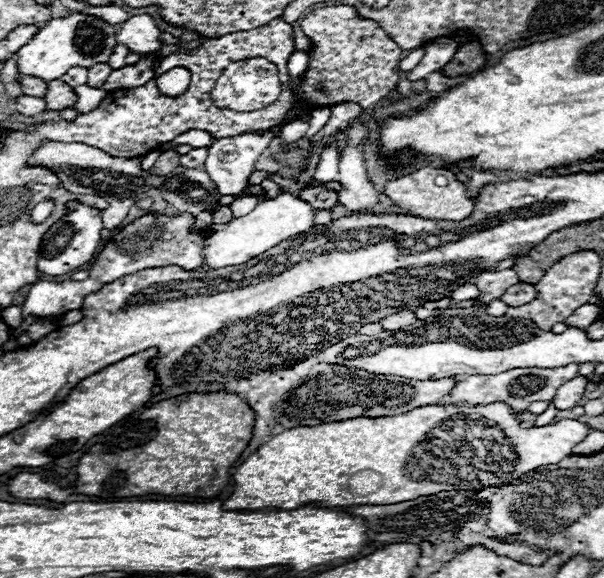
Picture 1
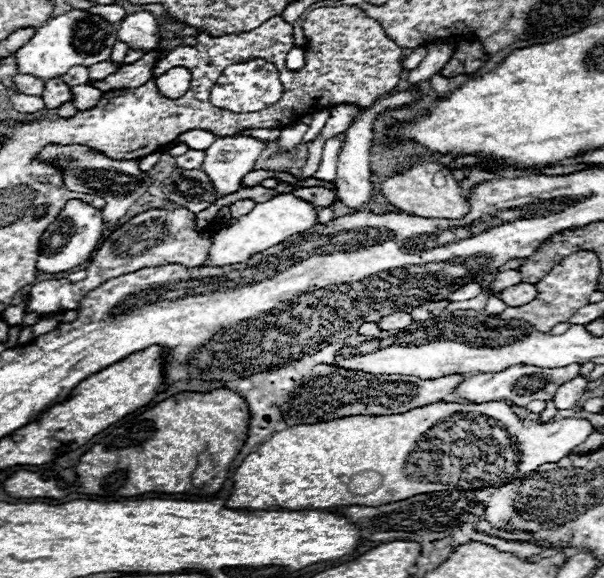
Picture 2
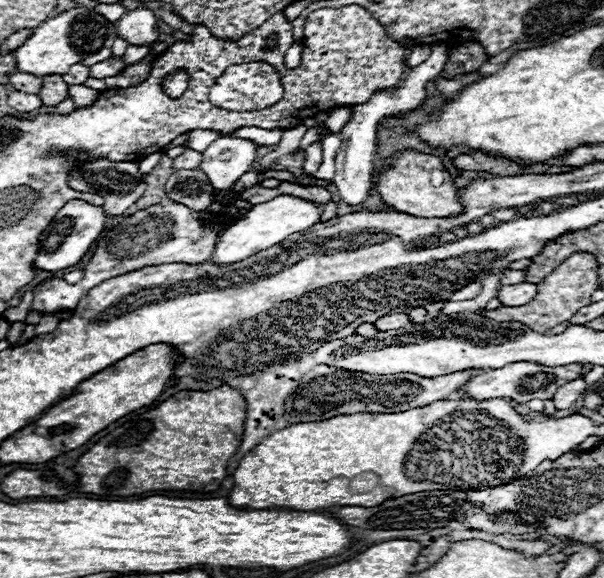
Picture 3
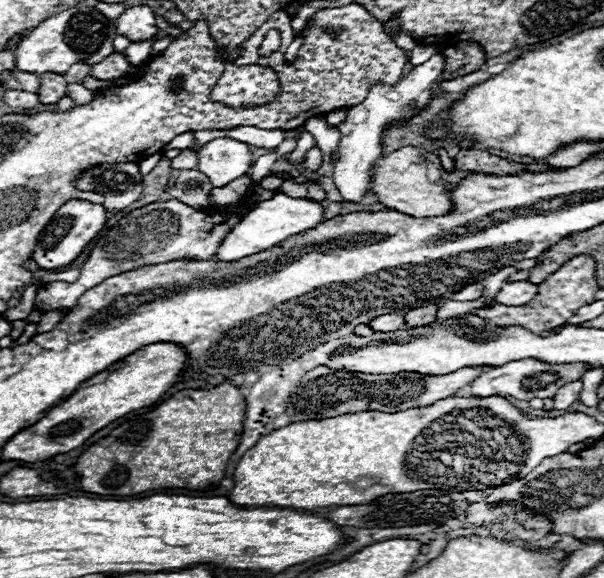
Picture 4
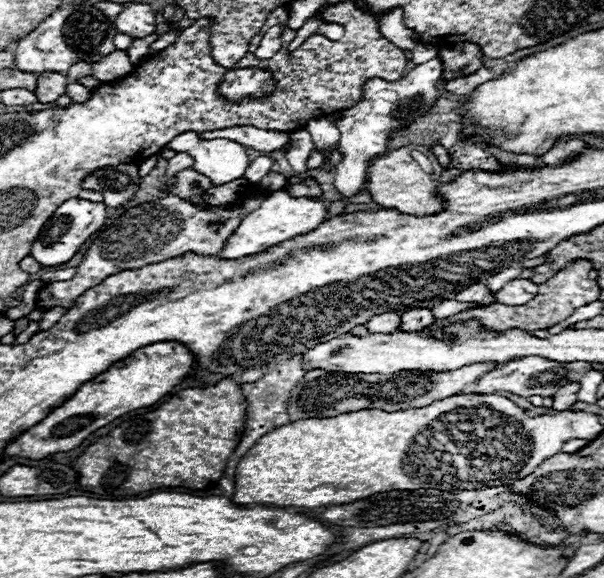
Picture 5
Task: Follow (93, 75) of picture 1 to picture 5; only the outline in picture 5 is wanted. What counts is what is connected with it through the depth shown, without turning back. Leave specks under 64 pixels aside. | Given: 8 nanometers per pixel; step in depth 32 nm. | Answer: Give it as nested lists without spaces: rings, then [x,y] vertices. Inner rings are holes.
[[[112,52],[112,56],[102,58],[100,62],[92,64],[90,76],[100,82],[110,82],[110,80],[116,80],[128,74],[130,68],[132,68],[132,62],[126,52]]]

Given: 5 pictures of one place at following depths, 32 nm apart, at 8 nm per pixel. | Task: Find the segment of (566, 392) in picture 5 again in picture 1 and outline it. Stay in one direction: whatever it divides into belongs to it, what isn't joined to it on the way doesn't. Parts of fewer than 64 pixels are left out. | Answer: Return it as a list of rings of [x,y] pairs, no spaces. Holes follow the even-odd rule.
[[[576,376],[572,382],[566,382],[564,386],[560,386],[556,398],[552,400],[552,404],[558,408],[558,410],[570,410],[574,408],[580,398],[584,396],[584,390],[586,390],[586,378],[584,376]]]

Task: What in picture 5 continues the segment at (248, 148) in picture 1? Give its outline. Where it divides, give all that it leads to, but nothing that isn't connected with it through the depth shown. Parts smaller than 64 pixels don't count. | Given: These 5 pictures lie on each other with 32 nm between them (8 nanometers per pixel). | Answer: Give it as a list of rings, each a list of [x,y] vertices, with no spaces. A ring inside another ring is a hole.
[[[184,132],[170,142],[170,148],[176,152],[192,154],[192,168],[208,176],[214,186],[222,186],[242,178],[244,170],[250,164],[246,148],[226,138],[202,140],[196,132]]]

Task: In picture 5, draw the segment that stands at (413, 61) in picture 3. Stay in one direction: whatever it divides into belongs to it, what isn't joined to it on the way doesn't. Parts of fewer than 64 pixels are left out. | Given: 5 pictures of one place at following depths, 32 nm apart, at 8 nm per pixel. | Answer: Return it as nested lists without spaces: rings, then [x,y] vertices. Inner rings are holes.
[[[418,44],[412,52],[414,52],[412,62],[416,62],[416,64],[424,64],[424,62],[432,60],[438,54],[436,52],[436,46],[432,46],[432,44]]]

